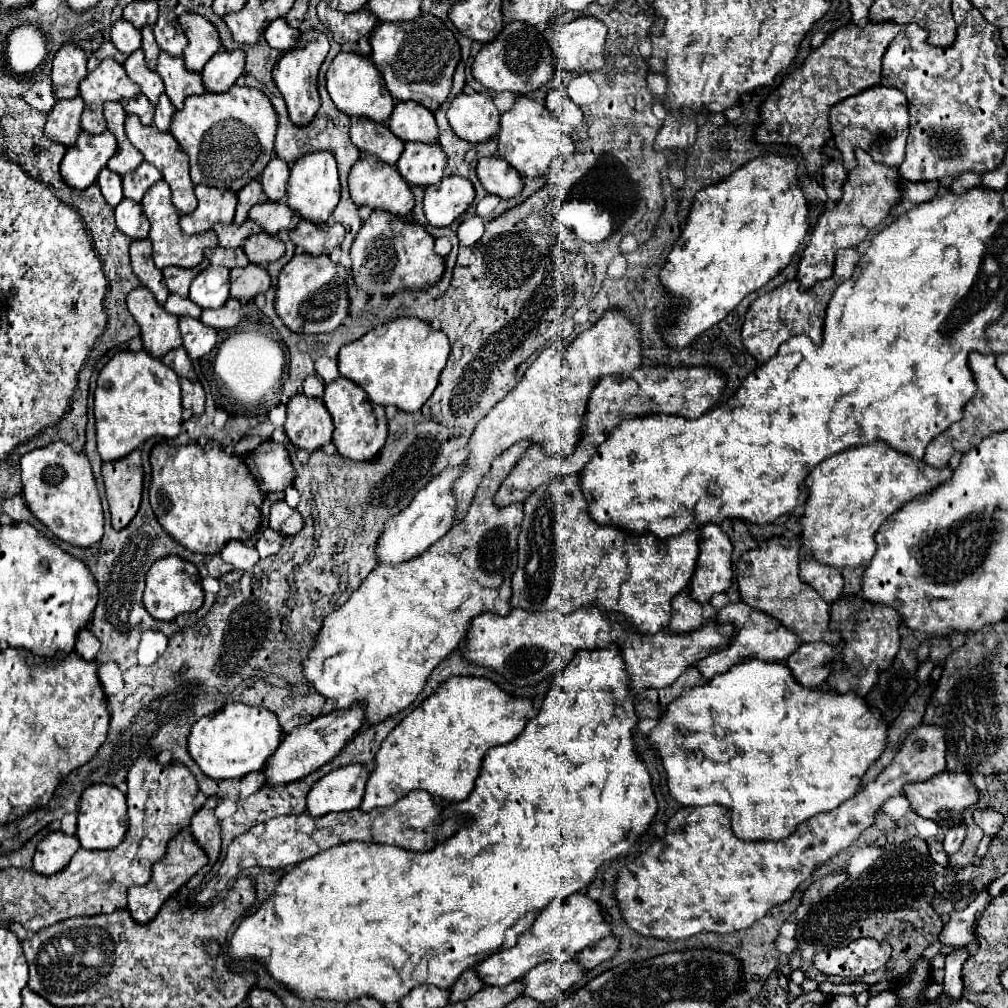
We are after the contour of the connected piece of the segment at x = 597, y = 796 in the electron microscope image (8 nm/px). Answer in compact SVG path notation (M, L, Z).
M601 648L601 650L581 650L575 654L571 664L555 675L550 689L546 693L539 714L525 726L525 730L509 744L495 746L485 754L481 774L475 782L471 796L463 802L453 802L443 808L443 814L463 814L467 822L445 842L439 842L429 852L407 852L403 848L385 846L385 844L341 844L339 848L329 848L311 860L303 860L293 870L285 872L279 880L275 892L269 900L265 900L257 912L245 916L235 930L229 942L229 958L231 962L253 960L261 964L269 976L273 976L279 984L283 984L289 992L305 1002L313 1000L333 1000L333 1002L351 1002L357 998L375 998L381 1004L399 1002L405 994L409 994L417 984L433 984L437 988L451 988L461 972L473 968L489 954L511 948L519 934L527 932L539 914L551 900L565 900L567 896L583 890L597 874L597 868L627 852L637 836L641 836L651 818L657 812L657 800L651 788L651 776L645 764L637 758L633 746L633 728L637 726L637 714L633 708L633 696L627 688L627 672L623 672L623 658L619 658L617 648Z

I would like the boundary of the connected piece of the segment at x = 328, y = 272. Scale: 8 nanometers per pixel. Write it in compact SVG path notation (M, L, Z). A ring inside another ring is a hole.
M297 254L293 260L281 270L277 292L275 292L275 312L283 320L283 324L297 334L323 334L333 332L341 326L343 318L349 312L347 298L347 270L339 264L331 262L329 256L307 256Z

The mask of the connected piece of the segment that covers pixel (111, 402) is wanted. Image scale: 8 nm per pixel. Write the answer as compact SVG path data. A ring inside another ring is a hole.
M141 352L115 354L97 378L95 426L97 450L103 462L119 460L153 436L175 438L183 423L179 378L161 360Z

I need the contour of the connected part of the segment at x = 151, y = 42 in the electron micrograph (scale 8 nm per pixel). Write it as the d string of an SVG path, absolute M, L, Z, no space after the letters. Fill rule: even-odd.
M145 26L143 30L141 30L141 34L143 34L143 52L145 52L145 60L147 60L147 66L151 68L151 70L155 70L155 66L157 66L157 56L159 56L159 46L157 46L157 42L155 42L155 36L153 36L153 30L151 30L151 26Z

